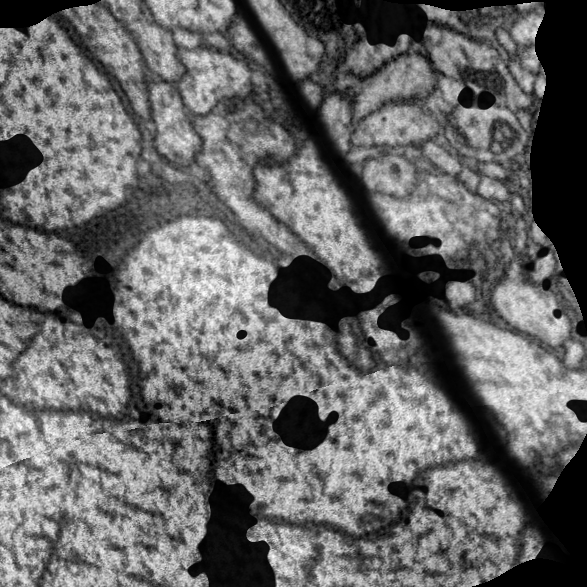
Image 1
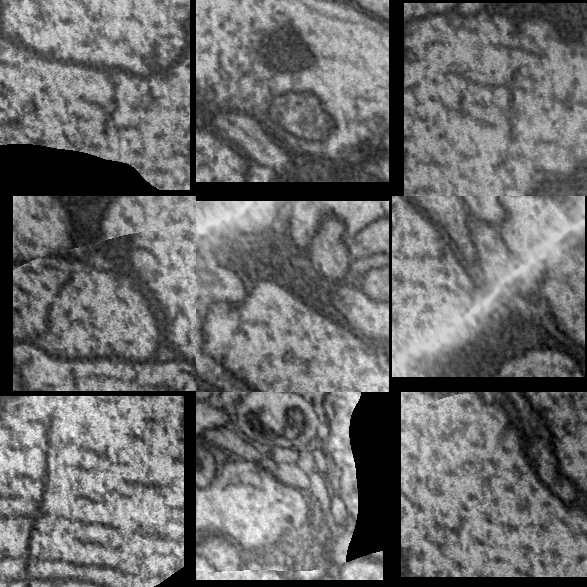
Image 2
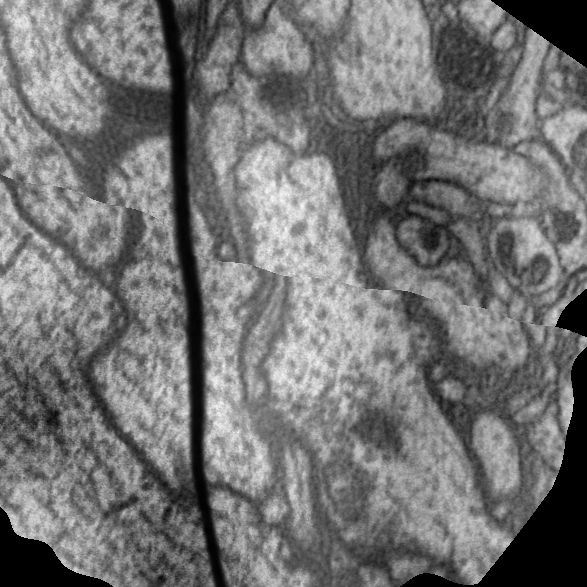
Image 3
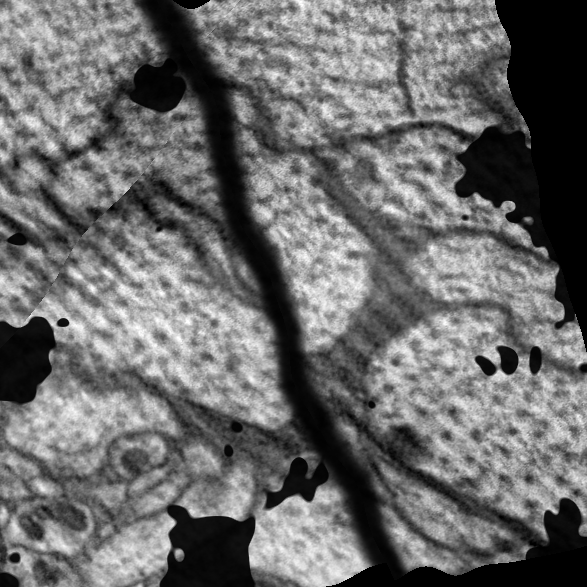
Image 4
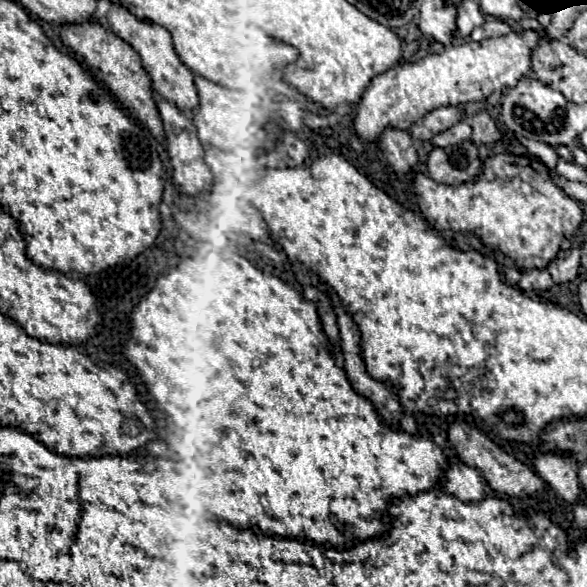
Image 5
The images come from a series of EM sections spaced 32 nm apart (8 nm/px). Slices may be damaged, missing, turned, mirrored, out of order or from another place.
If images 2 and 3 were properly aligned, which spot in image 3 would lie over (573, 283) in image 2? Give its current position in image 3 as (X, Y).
(245, 121)

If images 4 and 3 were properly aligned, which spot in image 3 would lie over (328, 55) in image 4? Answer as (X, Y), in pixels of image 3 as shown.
(20, 337)

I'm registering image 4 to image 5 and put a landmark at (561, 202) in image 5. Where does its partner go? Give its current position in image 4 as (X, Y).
(24, 441)

